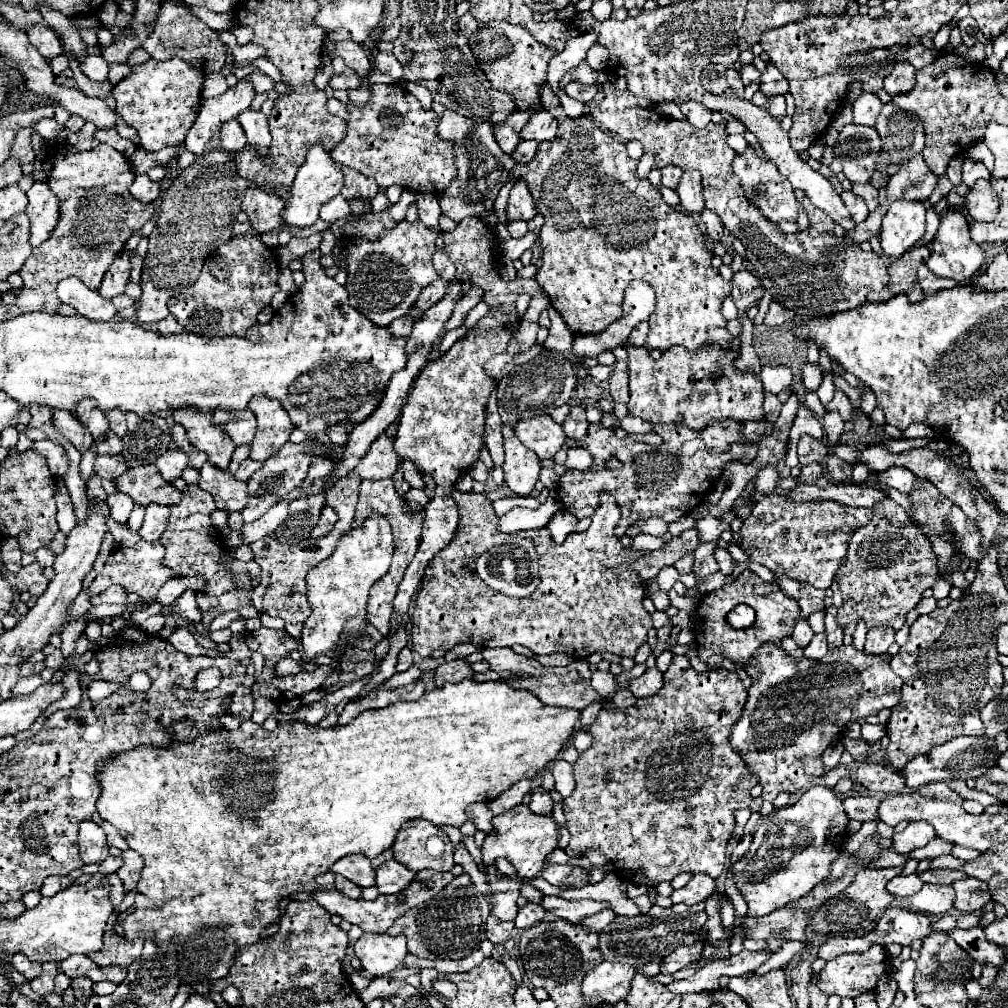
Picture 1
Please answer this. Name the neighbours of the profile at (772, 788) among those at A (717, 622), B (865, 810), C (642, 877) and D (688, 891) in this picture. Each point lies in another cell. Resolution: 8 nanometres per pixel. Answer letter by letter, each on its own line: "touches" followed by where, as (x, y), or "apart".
A: touches (759, 646)
B: apart
C: touches (734, 749)
D: apart

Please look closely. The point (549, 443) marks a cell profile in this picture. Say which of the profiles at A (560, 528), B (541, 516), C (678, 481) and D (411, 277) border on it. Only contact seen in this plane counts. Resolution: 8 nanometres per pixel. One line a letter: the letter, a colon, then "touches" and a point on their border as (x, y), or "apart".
A: apart
B: apart
C: touches (561, 447)
D: apart

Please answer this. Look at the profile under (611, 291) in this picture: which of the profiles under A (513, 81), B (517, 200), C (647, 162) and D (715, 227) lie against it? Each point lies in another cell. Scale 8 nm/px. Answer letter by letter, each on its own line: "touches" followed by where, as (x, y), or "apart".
A: touches (538, 94)
B: touches (530, 193)
C: touches (636, 175)
D: touches (703, 229)

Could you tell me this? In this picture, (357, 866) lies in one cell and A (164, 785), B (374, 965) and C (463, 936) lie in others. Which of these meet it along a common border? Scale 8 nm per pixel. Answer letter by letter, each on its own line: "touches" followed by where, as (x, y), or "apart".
A: touches (350, 854)
B: apart
C: apart

